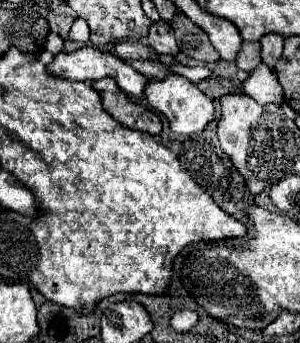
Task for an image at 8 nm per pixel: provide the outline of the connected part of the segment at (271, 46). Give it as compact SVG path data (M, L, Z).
M265 34L261 38L261 60L263 60L263 64L273 68L273 64L281 58L281 52L283 52L283 38L279 34Z

